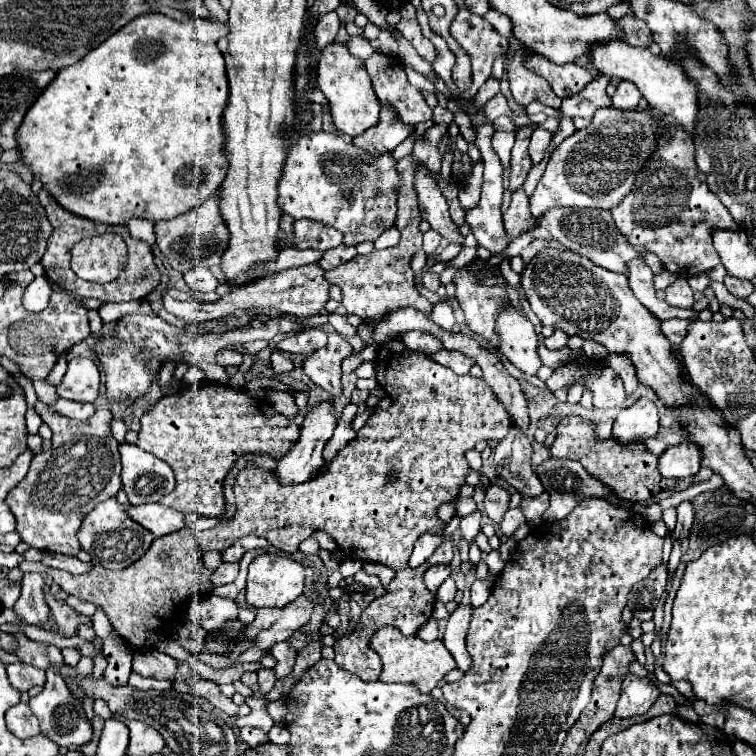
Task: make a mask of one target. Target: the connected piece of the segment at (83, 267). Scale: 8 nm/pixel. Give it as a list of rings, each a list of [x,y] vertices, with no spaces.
[[[117,233],[81,239],[71,249],[71,267],[77,277],[93,283],[113,281],[127,261],[125,241]]]

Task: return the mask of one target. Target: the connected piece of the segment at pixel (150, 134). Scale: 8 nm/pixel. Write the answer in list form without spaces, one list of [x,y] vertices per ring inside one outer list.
[[[145,13],[129,21],[125,27],[121,27],[117,33],[105,39],[99,47],[89,51],[81,61],[57,71],[57,77],[39,95],[37,103],[33,103],[33,107],[29,109],[29,115],[25,115],[25,123],[21,123],[19,127],[17,141],[21,149],[21,159],[33,169],[35,177],[41,177],[43,185],[51,191],[51,195],[57,199],[61,207],[65,207],[67,211],[79,217],[93,219],[99,223],[119,225],[119,223],[127,223],[131,217],[141,217],[151,223],[157,223],[161,219],[173,219],[177,215],[183,215],[193,207],[201,205],[219,189],[229,169],[225,143],[223,143],[225,141],[223,111],[227,107],[229,81],[227,81],[223,55],[217,47],[217,41],[227,33],[229,33],[227,23],[215,23],[215,21],[197,19],[197,17],[191,17],[187,21],[177,21],[161,13]]]

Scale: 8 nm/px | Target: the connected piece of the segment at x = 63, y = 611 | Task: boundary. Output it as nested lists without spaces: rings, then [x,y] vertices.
[[[45,587],[45,595],[47,595],[47,605],[49,605],[49,609],[51,609],[51,615],[53,615],[53,619],[55,619],[55,627],[53,627],[53,631],[55,631],[57,635],[73,637],[73,635],[75,635],[75,629],[77,629],[79,623],[83,623],[83,621],[91,621],[91,619],[85,617],[85,615],[77,615],[75,609],[71,609],[67,603],[53,599],[49,587]]]

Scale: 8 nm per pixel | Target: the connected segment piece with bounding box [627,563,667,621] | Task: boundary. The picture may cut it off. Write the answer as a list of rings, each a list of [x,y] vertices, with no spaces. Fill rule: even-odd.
[[[661,563],[649,575],[649,579],[645,579],[643,583],[637,583],[629,593],[627,607],[633,611],[633,619],[639,619],[639,621],[653,619],[653,611],[657,607],[661,593],[665,591],[665,585],[667,585],[667,565]]]

